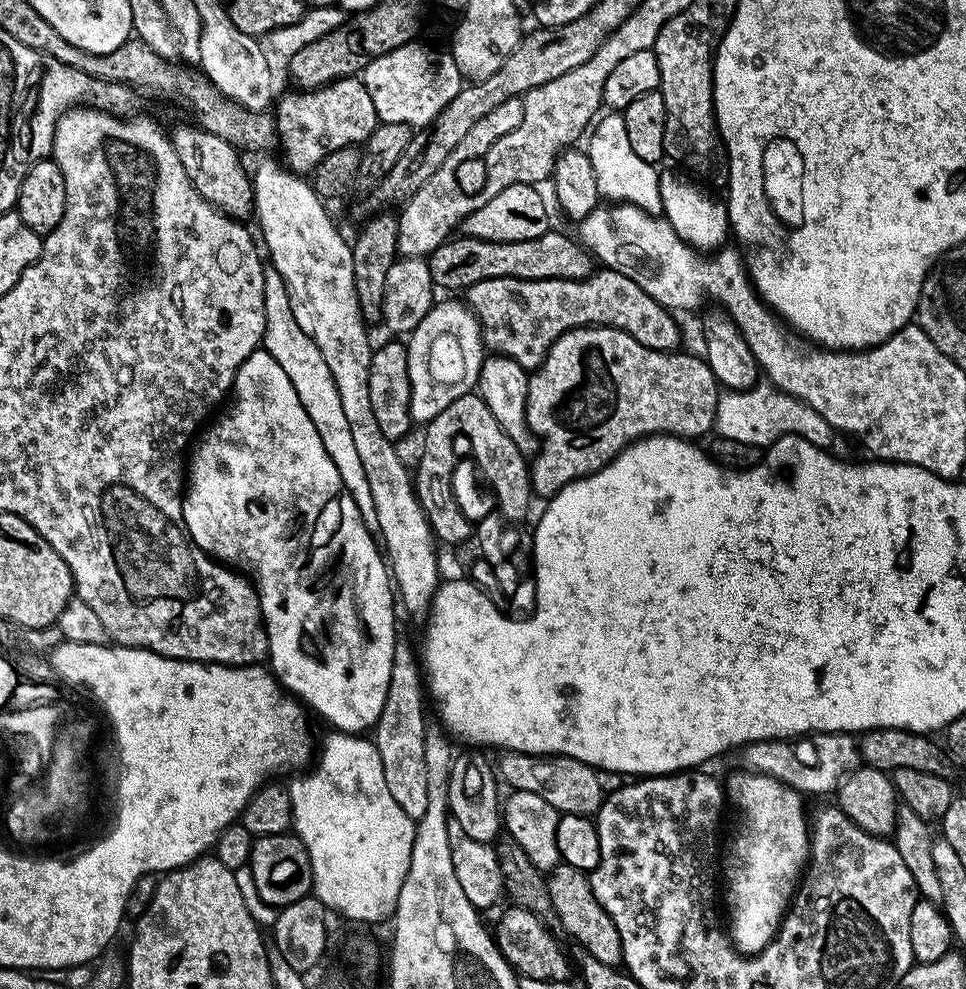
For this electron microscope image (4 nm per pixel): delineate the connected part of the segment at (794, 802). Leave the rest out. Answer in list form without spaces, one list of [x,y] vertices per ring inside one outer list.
[[[736,770],[726,780],[726,800],[736,807],[740,815],[740,829],[732,852],[736,856],[723,857],[722,884],[728,887],[728,916],[726,912],[726,931],[736,949],[741,954],[761,952],[780,930],[786,913],[793,903],[798,885],[806,871],[810,855],[810,820],[804,817],[805,797],[790,786],[757,772]]]

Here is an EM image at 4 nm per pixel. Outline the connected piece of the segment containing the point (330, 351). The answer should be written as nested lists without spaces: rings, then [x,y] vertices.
[[[272,156],[259,160],[252,172],[254,220],[260,223],[267,259],[271,267],[282,274],[282,282],[286,282],[294,322],[298,322],[314,346],[322,350],[322,358],[326,358],[326,366],[330,366],[334,386],[338,386],[342,414],[346,414],[350,438],[354,438],[354,450],[358,454],[358,462],[362,462],[362,474],[366,474],[366,486],[370,486],[370,494],[374,498],[378,540],[386,553],[386,563],[399,603],[402,608],[404,603],[405,610],[416,616],[423,612],[425,615],[442,583],[440,564],[436,561],[438,544],[429,513],[416,497],[413,473],[404,465],[396,449],[399,447],[382,434],[378,418],[374,418],[374,406],[370,406],[370,366],[374,344],[368,341],[369,325],[360,309],[358,290],[354,290],[352,245],[347,239],[344,241],[343,234],[336,229],[335,222],[324,209],[325,201],[305,177],[289,172]]]

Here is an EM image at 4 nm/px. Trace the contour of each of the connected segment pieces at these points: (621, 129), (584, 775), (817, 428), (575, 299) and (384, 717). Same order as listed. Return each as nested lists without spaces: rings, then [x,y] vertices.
[[[604,115],[595,121],[590,132],[592,141],[586,145],[588,157],[594,166],[594,178],[598,178],[601,197],[608,202],[633,204],[652,215],[659,215],[663,211],[663,202],[659,194],[660,172],[657,165],[642,162],[642,158],[638,158],[638,154],[630,150],[630,138],[626,138],[623,115]]]
[[[504,752],[501,755],[498,776],[512,790],[526,790],[538,794],[554,806],[554,810],[566,816],[595,817],[601,811],[605,794],[597,783],[597,769],[586,762],[578,762],[569,756],[527,756],[525,752]]]
[[[759,382],[752,388],[742,392],[721,391],[716,407],[714,432],[722,439],[734,439],[748,446],[767,450],[784,436],[800,436],[814,446],[828,450],[833,446],[834,430],[818,410],[806,406],[798,398],[786,394],[782,389],[775,388],[767,382]]]
[[[601,267],[585,280],[519,280],[509,276],[490,278],[471,284],[466,290],[466,296],[467,307],[472,309],[480,321],[485,349],[498,356],[508,356],[526,370],[539,368],[553,342],[575,328],[617,328],[630,334],[630,338],[642,342],[642,346],[659,352],[675,352],[681,347],[680,328],[672,317],[675,315],[654,298],[650,298],[650,294],[646,294],[646,290],[638,286],[638,282],[626,278],[626,274],[618,274],[612,268]]]
[[[404,638],[397,639],[394,646],[394,658],[390,666],[390,686],[386,690],[386,702],[382,706],[382,714],[378,718],[374,729],[374,743],[378,755],[382,757],[382,770],[386,774],[386,787],[394,797],[394,802],[406,810],[406,814],[412,820],[420,820],[422,814],[426,814],[426,742],[424,741],[424,700],[426,704],[426,692],[422,687],[422,666],[418,656],[412,653],[412,644]]]

